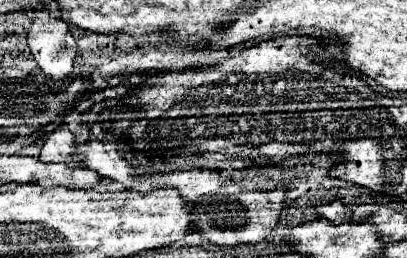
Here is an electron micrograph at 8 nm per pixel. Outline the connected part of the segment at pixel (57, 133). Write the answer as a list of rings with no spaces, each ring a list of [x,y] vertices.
[[[58,125],[54,127],[40,151],[40,159],[44,163],[68,163],[68,165],[78,165],[82,159],[76,153],[76,143],[74,135],[70,133],[68,125]]]

